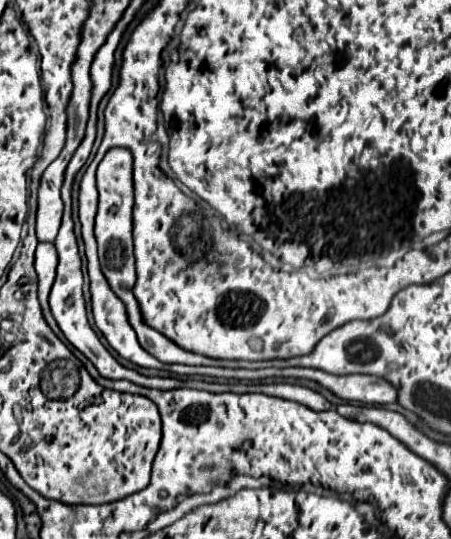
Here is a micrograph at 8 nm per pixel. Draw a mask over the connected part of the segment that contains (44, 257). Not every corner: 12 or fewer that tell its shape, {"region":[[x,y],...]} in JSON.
{"region":[[40,242],[34,268],[42,292],[52,288],[58,256],[54,244]]}

